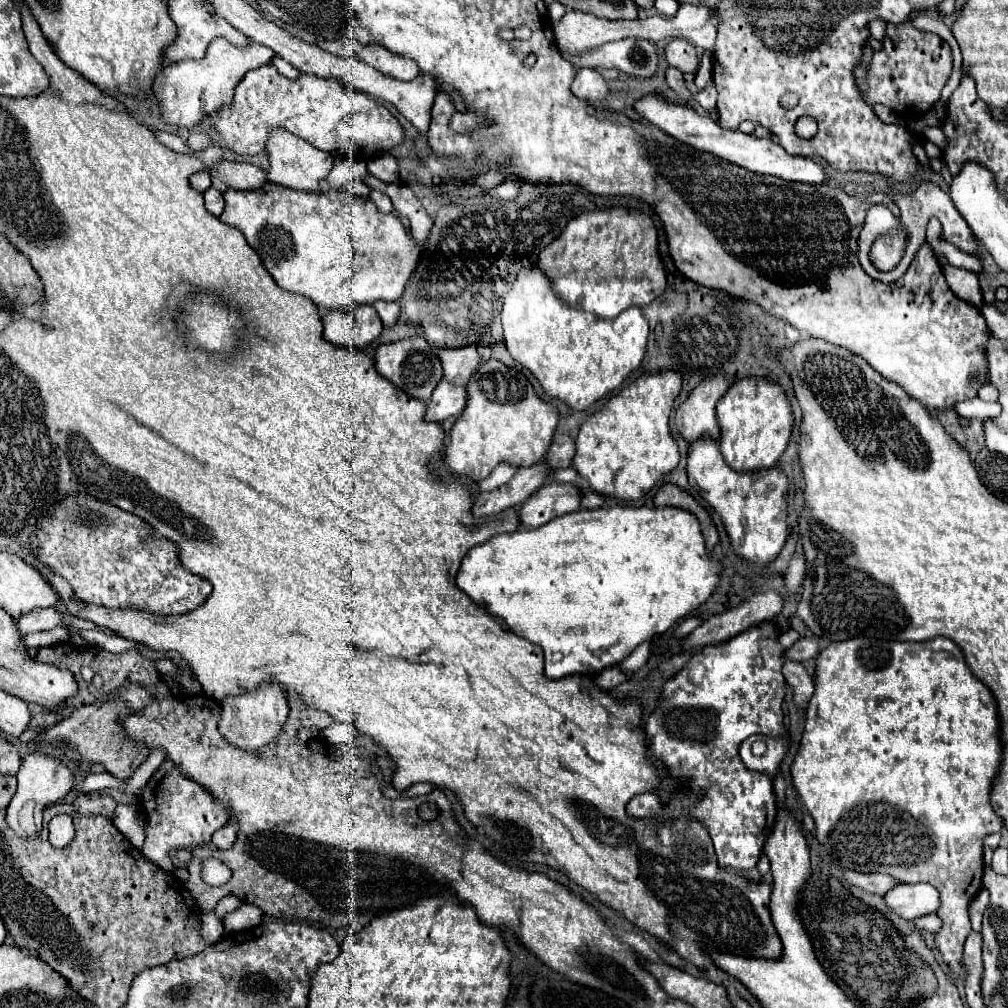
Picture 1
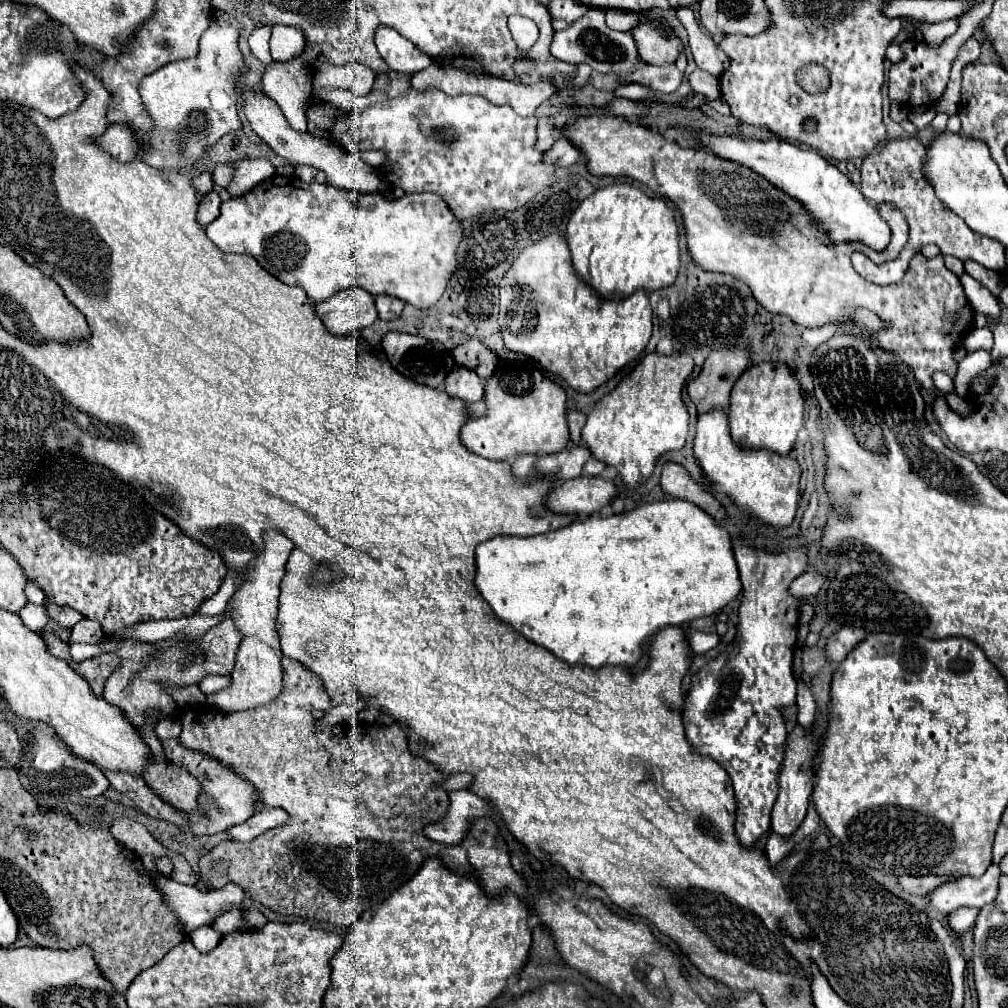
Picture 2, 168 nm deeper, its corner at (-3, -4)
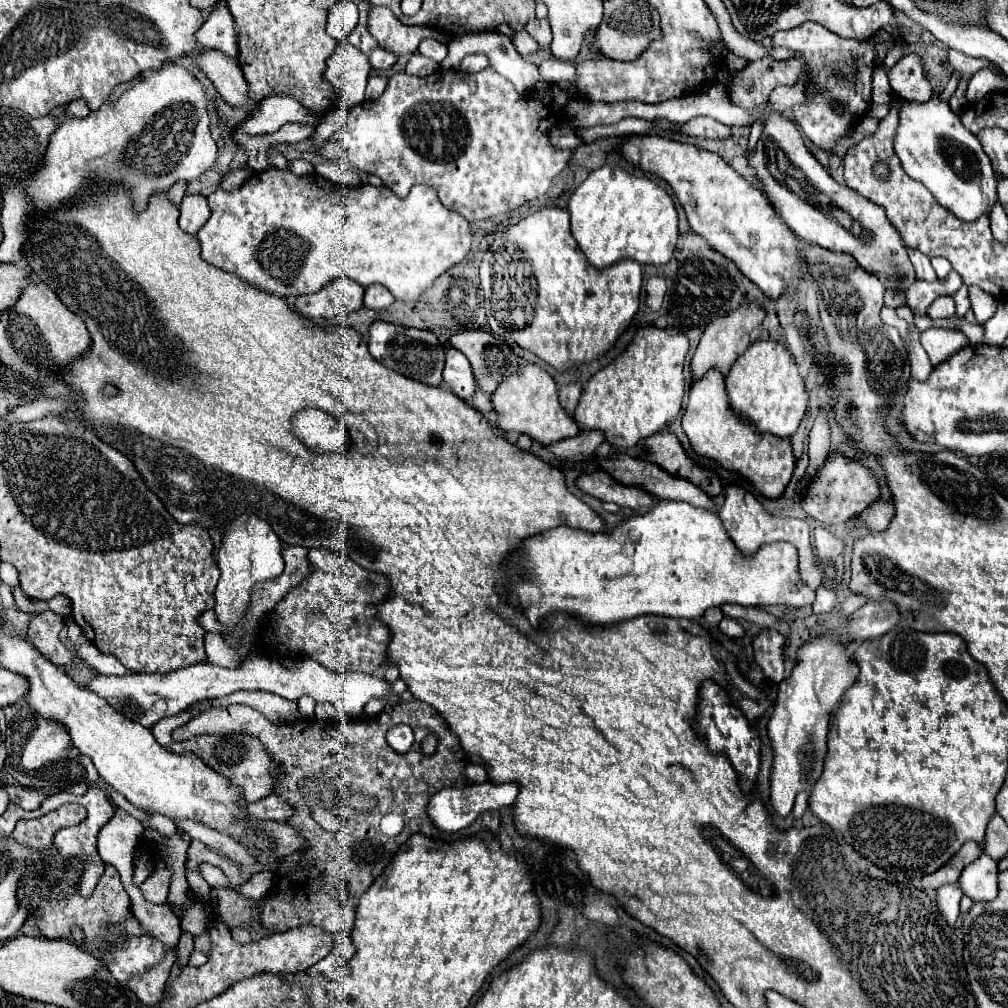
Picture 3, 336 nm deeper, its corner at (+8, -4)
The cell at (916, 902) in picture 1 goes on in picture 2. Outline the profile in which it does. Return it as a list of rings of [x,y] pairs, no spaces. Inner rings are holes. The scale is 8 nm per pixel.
[[[992,864],[982,878],[960,878],[958,882],[946,882],[926,894],[928,908],[940,912],[942,916],[948,916],[962,906],[980,910],[996,898],[998,874],[1000,868]]]

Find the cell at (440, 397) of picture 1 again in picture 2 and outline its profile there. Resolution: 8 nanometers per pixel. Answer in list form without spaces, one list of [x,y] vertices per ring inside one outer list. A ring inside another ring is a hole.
[[[454,368],[446,376],[446,390],[450,398],[458,398],[464,402],[478,402],[484,396],[484,382],[478,378],[478,374],[466,370],[466,368]]]

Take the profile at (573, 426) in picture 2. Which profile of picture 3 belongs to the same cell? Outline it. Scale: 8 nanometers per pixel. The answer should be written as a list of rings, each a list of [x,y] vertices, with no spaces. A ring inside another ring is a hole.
[[[567,384],[563,388],[559,388],[559,402],[565,406],[565,410],[569,414],[575,412],[575,406],[577,406],[577,400],[579,400],[579,394],[581,394],[581,386],[579,384]]]

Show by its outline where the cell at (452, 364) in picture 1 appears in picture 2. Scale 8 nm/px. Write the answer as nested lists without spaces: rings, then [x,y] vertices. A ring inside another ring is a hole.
[[[468,338],[460,346],[456,346],[450,354],[456,366],[474,370],[480,378],[488,378],[494,372],[494,368],[498,366],[496,352],[484,346],[478,338]]]

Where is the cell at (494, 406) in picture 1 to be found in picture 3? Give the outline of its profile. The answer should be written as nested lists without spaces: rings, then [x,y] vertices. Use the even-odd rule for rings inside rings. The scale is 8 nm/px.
[[[525,364],[517,374],[511,374],[511,378],[505,378],[497,392],[493,394],[493,406],[499,414],[499,432],[525,432],[531,438],[539,440],[541,444],[549,446],[559,440],[577,436],[581,432],[579,424],[571,414],[565,412],[565,408],[559,404],[557,386],[555,380],[537,364]]]

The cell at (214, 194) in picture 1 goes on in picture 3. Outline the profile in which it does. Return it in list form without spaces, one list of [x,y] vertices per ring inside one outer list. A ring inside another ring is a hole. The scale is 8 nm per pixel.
[[[187,194],[179,206],[181,216],[179,216],[179,226],[183,232],[197,236],[199,228],[209,220],[209,206],[207,198],[203,194]]]

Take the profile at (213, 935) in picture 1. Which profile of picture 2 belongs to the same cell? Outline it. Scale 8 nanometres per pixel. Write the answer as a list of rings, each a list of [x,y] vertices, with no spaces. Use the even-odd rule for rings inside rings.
[[[200,926],[190,934],[190,940],[198,950],[208,952],[210,948],[214,948],[222,940],[222,934],[212,926]]]

